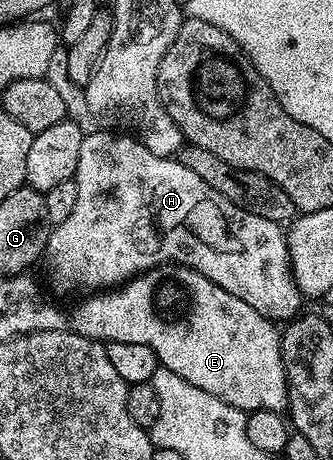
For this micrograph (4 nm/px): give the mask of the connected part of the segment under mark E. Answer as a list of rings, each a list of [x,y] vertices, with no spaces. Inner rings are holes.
[[[167,264],[165,266],[153,266],[150,270],[145,270],[143,274],[136,274],[128,282],[122,283],[121,286],[113,287],[109,290],[91,293],[74,311],[70,314],[69,329],[80,336],[94,338],[100,343],[123,342],[124,344],[148,344],[152,352],[156,352],[158,365],[163,370],[176,372],[180,380],[188,380],[188,384],[196,384],[196,388],[204,388],[212,396],[224,400],[229,406],[235,406],[237,410],[271,410],[277,414],[282,414],[288,407],[288,384],[286,383],[286,373],[284,372],[284,360],[282,359],[282,336],[279,327],[271,319],[264,317],[252,304],[244,304],[240,296],[232,296],[220,284],[212,284],[208,276],[193,270],[191,266],[180,266],[177,264]]]

